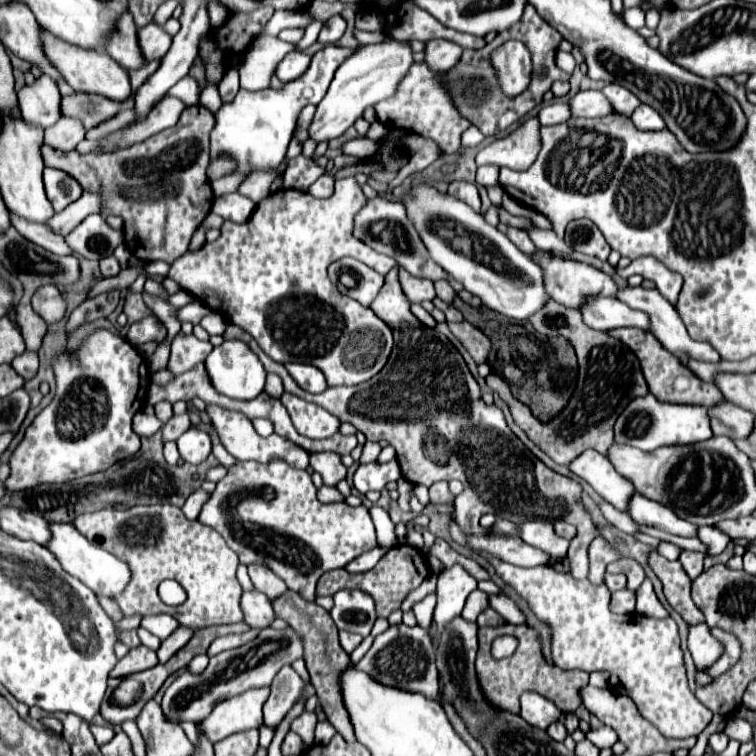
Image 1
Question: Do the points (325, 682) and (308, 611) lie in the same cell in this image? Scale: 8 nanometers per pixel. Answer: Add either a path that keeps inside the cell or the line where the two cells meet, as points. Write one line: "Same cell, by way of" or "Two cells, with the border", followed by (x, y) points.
Same cell, by way of (330, 670)

